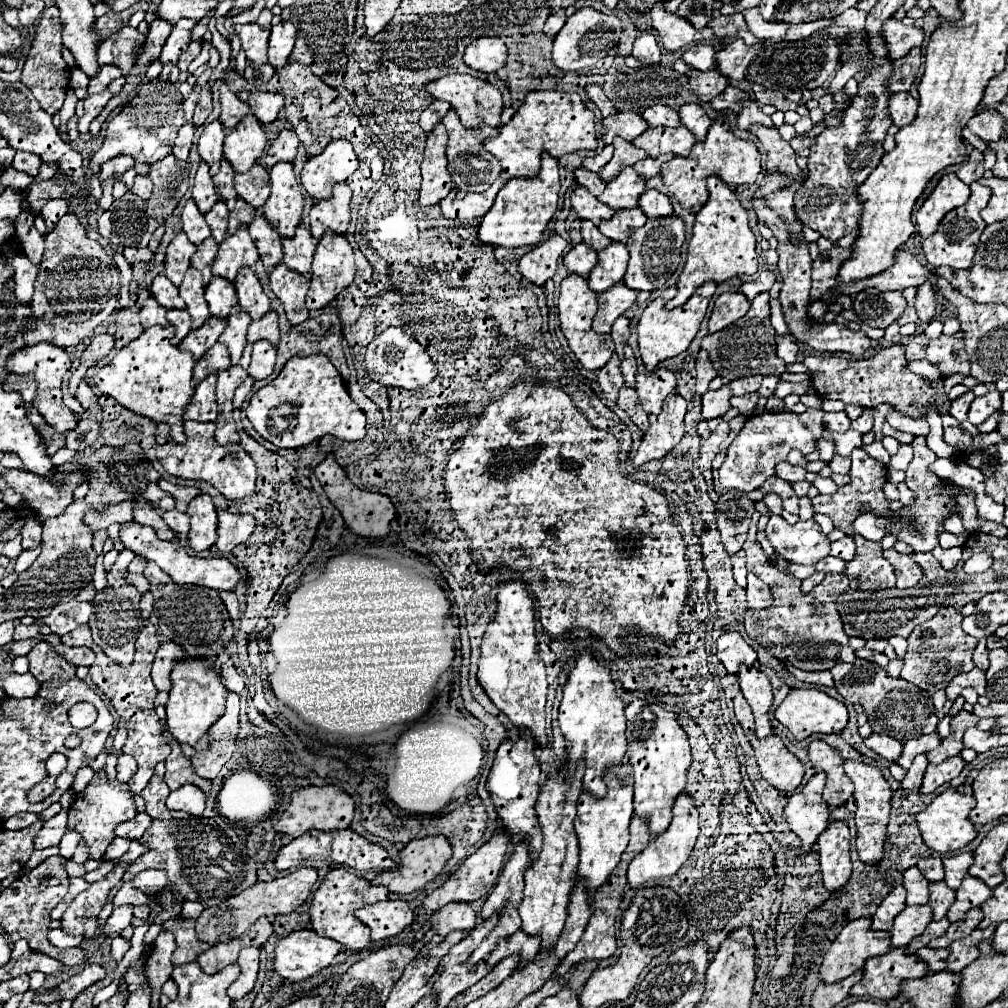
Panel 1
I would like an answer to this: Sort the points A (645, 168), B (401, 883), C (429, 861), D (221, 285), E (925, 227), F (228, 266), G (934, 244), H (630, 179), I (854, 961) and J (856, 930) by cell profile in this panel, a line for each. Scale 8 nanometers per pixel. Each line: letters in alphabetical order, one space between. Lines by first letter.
A
B C
D
E
F
G
H
I J

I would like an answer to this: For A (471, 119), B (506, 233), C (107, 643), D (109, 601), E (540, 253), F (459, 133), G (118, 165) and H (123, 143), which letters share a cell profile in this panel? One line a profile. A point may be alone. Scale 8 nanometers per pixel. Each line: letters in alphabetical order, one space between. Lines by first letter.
A
B
C D
E
F
G
H

